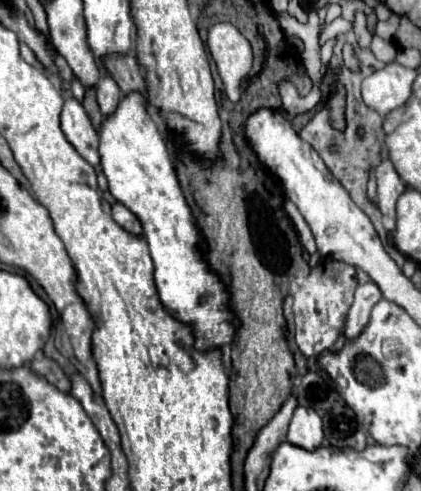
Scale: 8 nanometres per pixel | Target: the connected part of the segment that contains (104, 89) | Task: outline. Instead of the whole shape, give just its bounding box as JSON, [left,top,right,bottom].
[97,75,123,117]

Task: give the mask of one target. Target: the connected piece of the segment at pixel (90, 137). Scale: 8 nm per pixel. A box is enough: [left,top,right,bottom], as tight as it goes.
[61,97,99,165]

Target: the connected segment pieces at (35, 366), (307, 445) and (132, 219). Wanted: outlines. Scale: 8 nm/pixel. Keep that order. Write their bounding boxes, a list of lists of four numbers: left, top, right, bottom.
[[31,357,71,393],[287,405,323,449],[113,203,143,237]]

